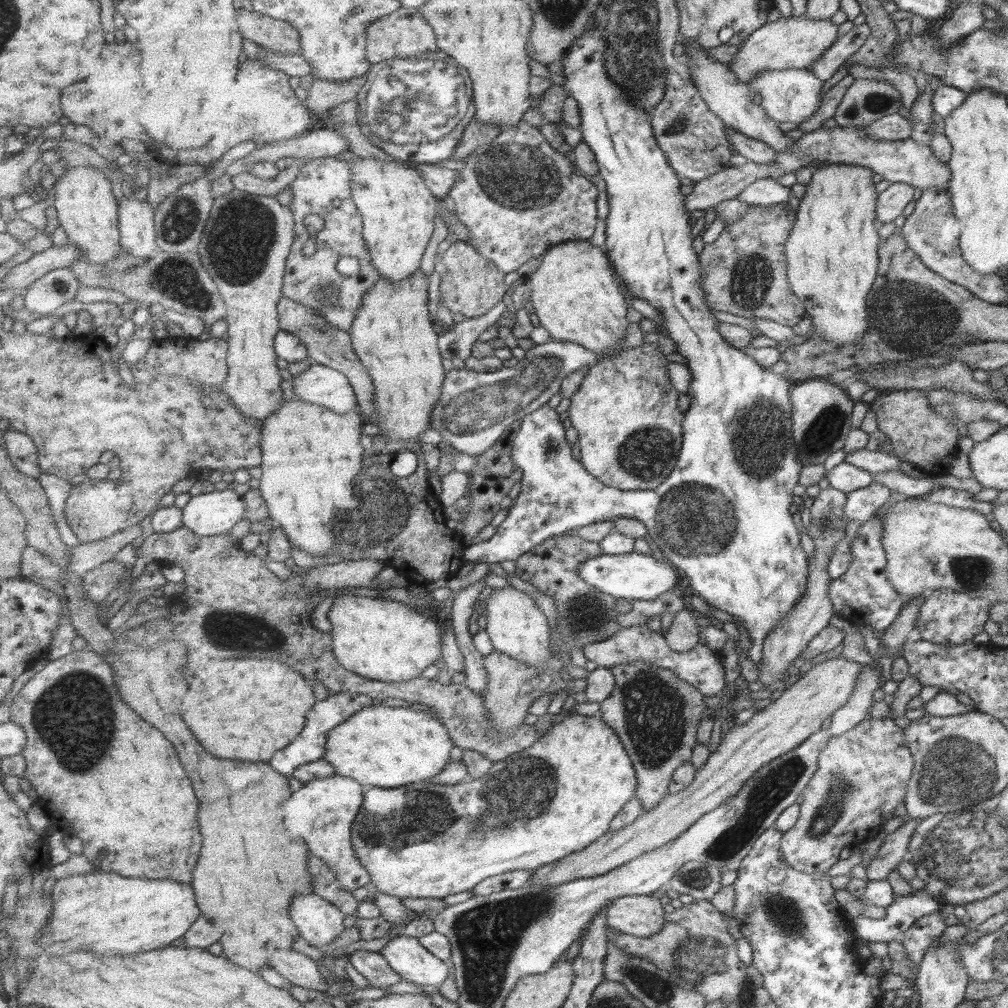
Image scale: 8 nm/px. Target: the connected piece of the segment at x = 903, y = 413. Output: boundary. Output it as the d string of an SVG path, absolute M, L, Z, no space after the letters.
M904 389L877 397L868 407L876 414L880 431L890 438L893 452L903 462L912 463L919 474L948 475L952 459L957 455L957 427L944 420L928 404L926 390Z

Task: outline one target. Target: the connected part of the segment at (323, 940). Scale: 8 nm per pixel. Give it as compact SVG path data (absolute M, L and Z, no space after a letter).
M305 894L295 898L291 906L294 922L309 943L318 948L330 948L347 929L347 914L333 902L319 894Z

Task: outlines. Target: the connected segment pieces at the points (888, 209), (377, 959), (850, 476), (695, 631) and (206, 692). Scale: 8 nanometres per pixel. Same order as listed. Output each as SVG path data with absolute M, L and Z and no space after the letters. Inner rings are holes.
M905 182L892 183L882 194L877 195L875 212L878 223L893 223L913 200L915 188Z
M368 950L356 951L350 962L364 975L371 980L376 988L385 990L402 982L403 976L391 967L388 959L378 952Z
M845 460L825 475L830 487L848 493L864 488L875 480L874 474L848 464Z
M690 608L681 610L676 614L673 624L664 635L670 646L677 651L688 652L699 645L700 628L698 628L698 622L690 612Z
M260 658L210 662L204 672L194 676L190 688L184 700L184 720L212 754L232 760L238 760L240 754L243 761L270 762L278 750L285 750L303 734L306 714L318 702L306 675L284 662Z

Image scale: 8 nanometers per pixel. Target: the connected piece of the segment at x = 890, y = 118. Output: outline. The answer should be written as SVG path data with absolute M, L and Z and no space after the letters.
M899 113L887 114L878 120L864 126L863 131L871 139L884 139L887 141L906 140L910 138L912 123Z

